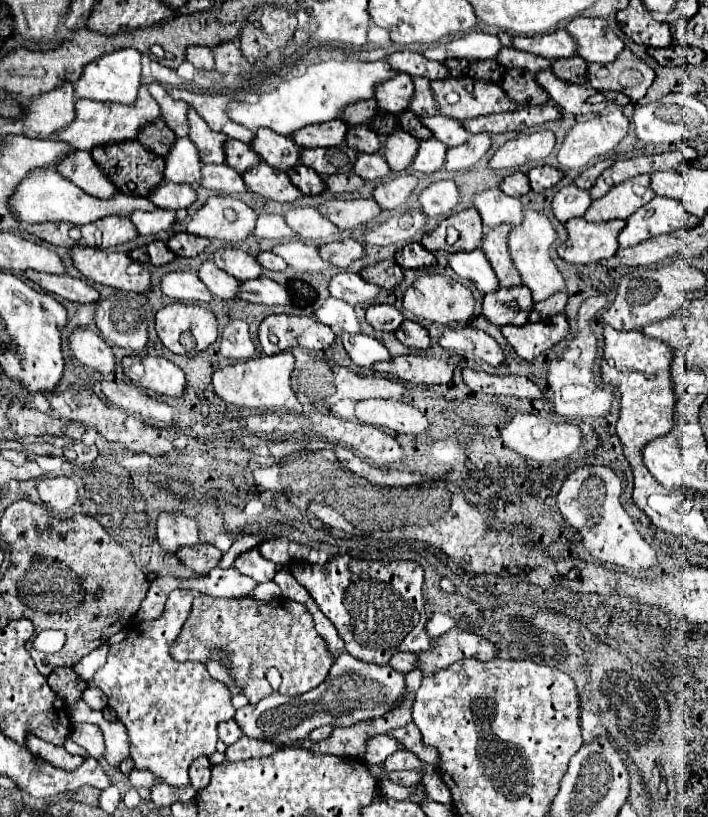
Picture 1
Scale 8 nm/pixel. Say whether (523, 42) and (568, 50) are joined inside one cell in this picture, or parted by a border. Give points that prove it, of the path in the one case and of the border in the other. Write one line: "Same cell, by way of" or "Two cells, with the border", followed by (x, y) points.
Same cell, by way of (545, 48)

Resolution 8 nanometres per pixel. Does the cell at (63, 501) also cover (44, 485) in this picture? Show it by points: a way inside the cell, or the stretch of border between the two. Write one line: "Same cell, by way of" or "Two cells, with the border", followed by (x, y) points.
Same cell, by way of (61, 502)

